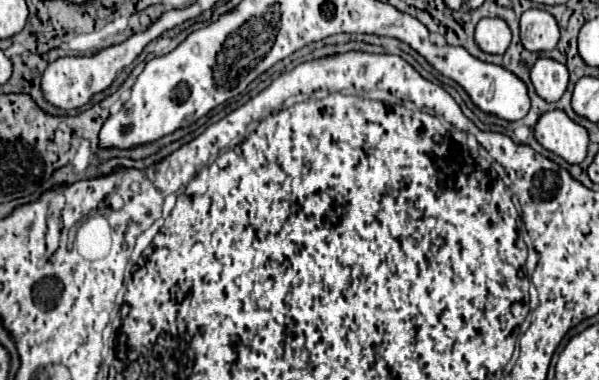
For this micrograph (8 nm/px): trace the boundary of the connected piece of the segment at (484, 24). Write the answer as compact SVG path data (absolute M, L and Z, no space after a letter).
M482 18L476 26L476 44L488 54L504 54L510 46L512 32L504 20Z

